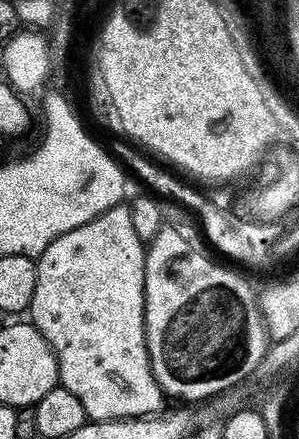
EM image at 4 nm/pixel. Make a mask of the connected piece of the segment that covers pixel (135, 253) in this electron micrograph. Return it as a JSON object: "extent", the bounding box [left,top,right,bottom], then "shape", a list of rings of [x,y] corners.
{"extent":[30,204,166,422],"shape":[[[121,204],[82,224],[82,228],[58,236],[58,240],[51,242],[35,259],[36,283],[30,321],[56,353],[59,385],[82,400],[82,408],[86,408],[93,422],[146,418],[161,413],[166,406],[164,389],[158,384],[148,359],[144,335],[145,253],[145,243],[140,241],[138,232],[134,232],[130,209]]]}

